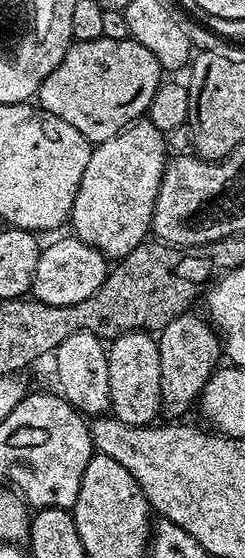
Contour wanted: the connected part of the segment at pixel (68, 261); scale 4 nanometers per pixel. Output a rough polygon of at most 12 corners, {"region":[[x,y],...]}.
{"region":[[74,237],[42,248],[30,298],[77,305],[109,260]]}

